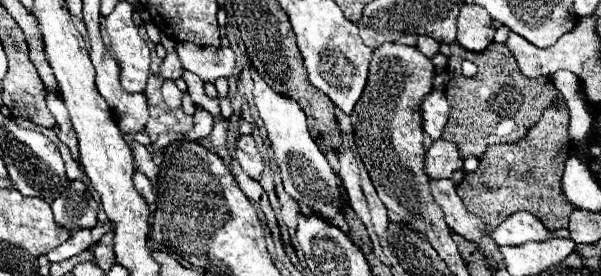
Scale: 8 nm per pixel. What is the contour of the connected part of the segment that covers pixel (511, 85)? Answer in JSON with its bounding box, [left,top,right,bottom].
[442,43,558,159]

